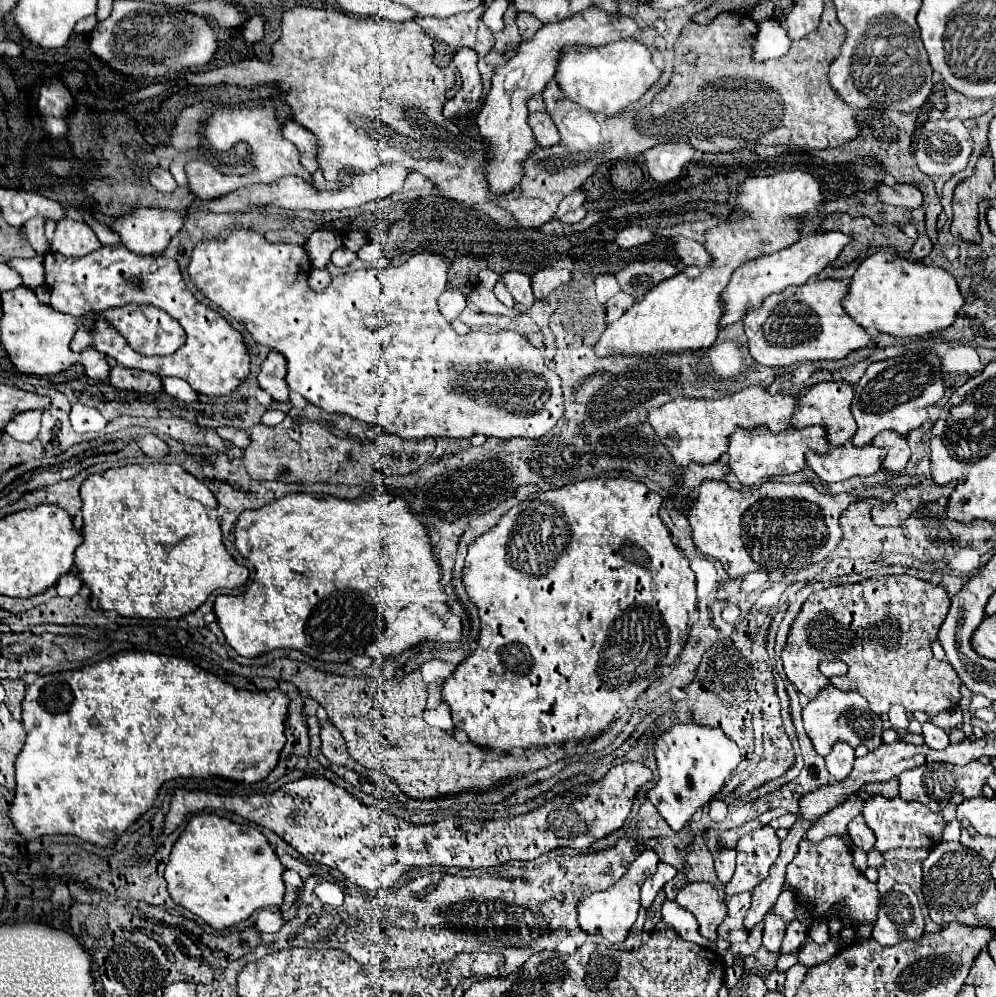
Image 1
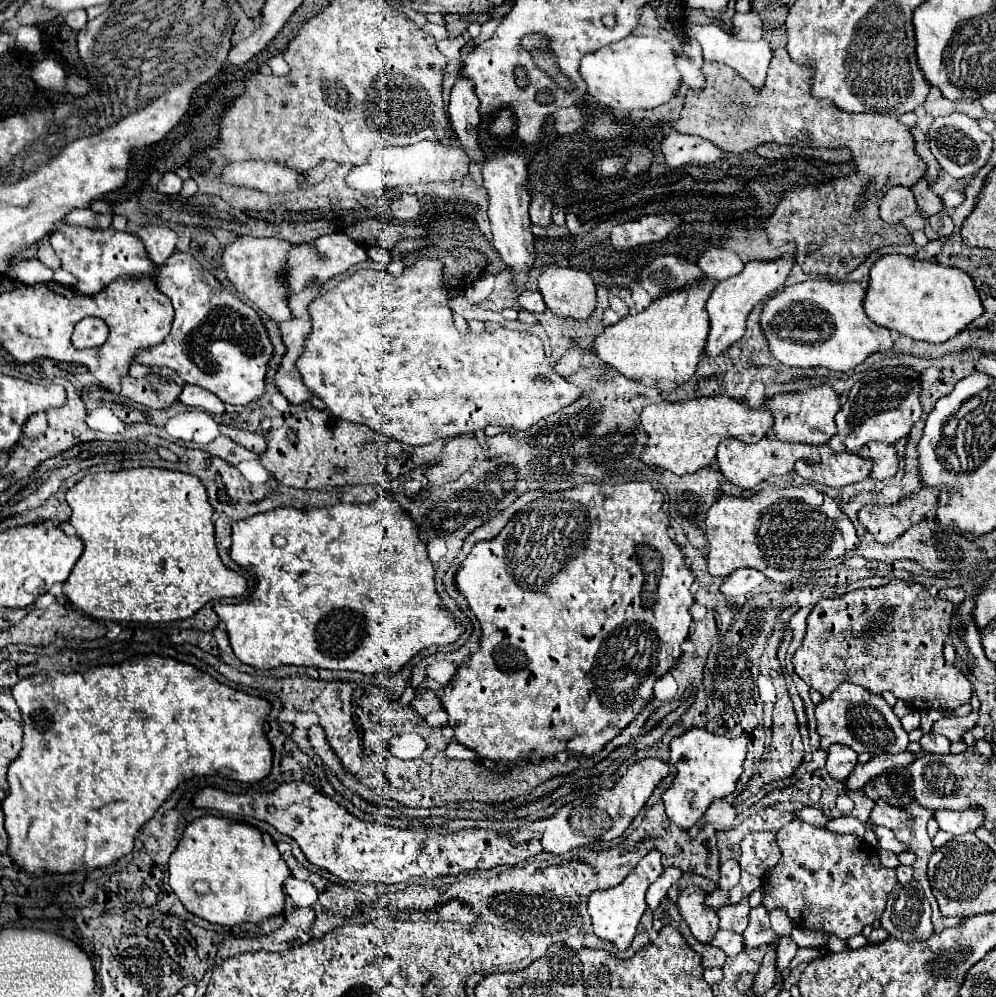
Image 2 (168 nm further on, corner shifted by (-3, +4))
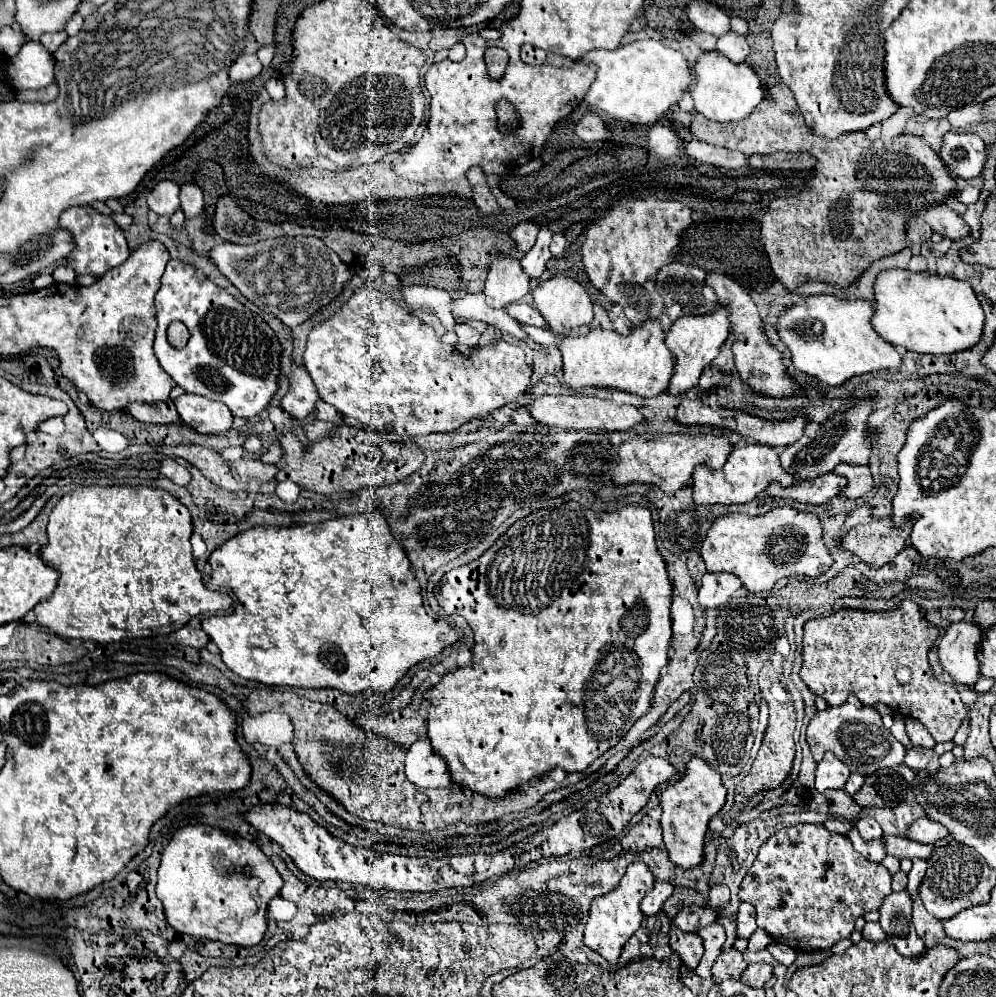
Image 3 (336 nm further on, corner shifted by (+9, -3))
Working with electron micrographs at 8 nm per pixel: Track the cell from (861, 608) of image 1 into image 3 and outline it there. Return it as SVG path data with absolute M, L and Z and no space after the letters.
M904 599L888 611L844 607L828 617L804 623L802 669L798 675L814 695L832 707L842 705L850 695L856 695L864 705L882 701L896 713L924 723L934 741L952 741L968 713L958 689L952 683L940 683L932 673L928 651L938 637L940 629L922 615L912 599Z

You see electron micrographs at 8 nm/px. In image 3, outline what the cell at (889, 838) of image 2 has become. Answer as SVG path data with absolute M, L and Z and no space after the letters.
M884 835L882 837L882 843L886 847L886 853L888 855L894 855L898 859L914 859L914 857L922 857L922 859L928 859L930 857L930 845L922 845L922 843L916 843L908 837L896 837L896 835Z

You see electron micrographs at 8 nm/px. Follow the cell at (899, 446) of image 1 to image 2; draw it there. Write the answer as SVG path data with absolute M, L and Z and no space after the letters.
M868 442L860 452L864 460L872 460L872 472L870 478L874 480L886 480L896 476L898 472L898 456L894 446L884 446L880 442Z

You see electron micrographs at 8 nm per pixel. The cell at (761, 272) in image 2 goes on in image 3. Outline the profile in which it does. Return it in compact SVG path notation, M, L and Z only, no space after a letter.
M718 303L716 309L708 315L676 319L672 329L666 335L668 347L676 355L676 367L674 367L674 375L670 379L668 393L680 395L680 393L692 389L698 383L698 377L704 371L704 367L718 357L720 347L724 345L728 335L730 335L730 317L728 317L728 305L724 305L724 303Z

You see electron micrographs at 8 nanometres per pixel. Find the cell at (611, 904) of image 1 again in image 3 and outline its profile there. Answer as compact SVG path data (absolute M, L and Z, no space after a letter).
M638 861L628 865L626 875L622 877L620 885L612 893L606 893L604 897L598 897L596 901L592 901L590 911L588 911L588 923L584 929L584 945L594 949L596 953L600 953L608 963L616 963L620 957L622 945L636 933L636 929L640 927L640 923L644 919L638 905L652 887L654 887L654 877L652 877L648 865L638 863Z

